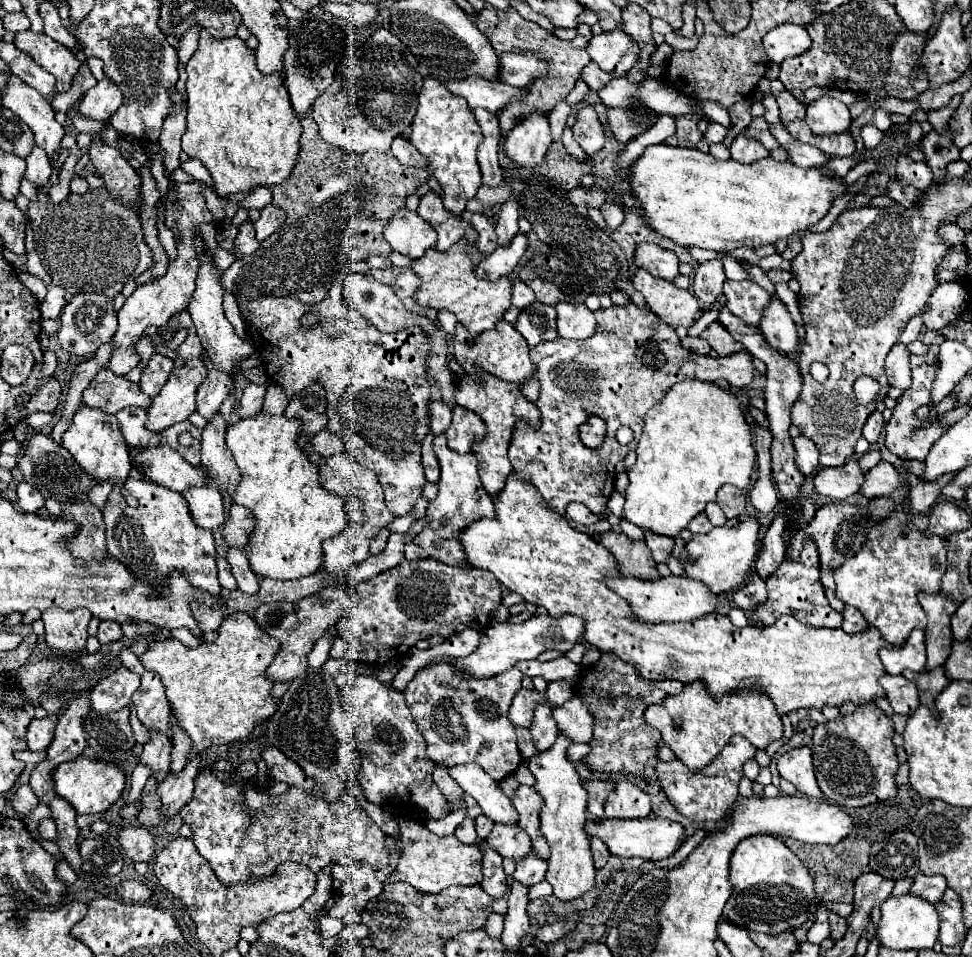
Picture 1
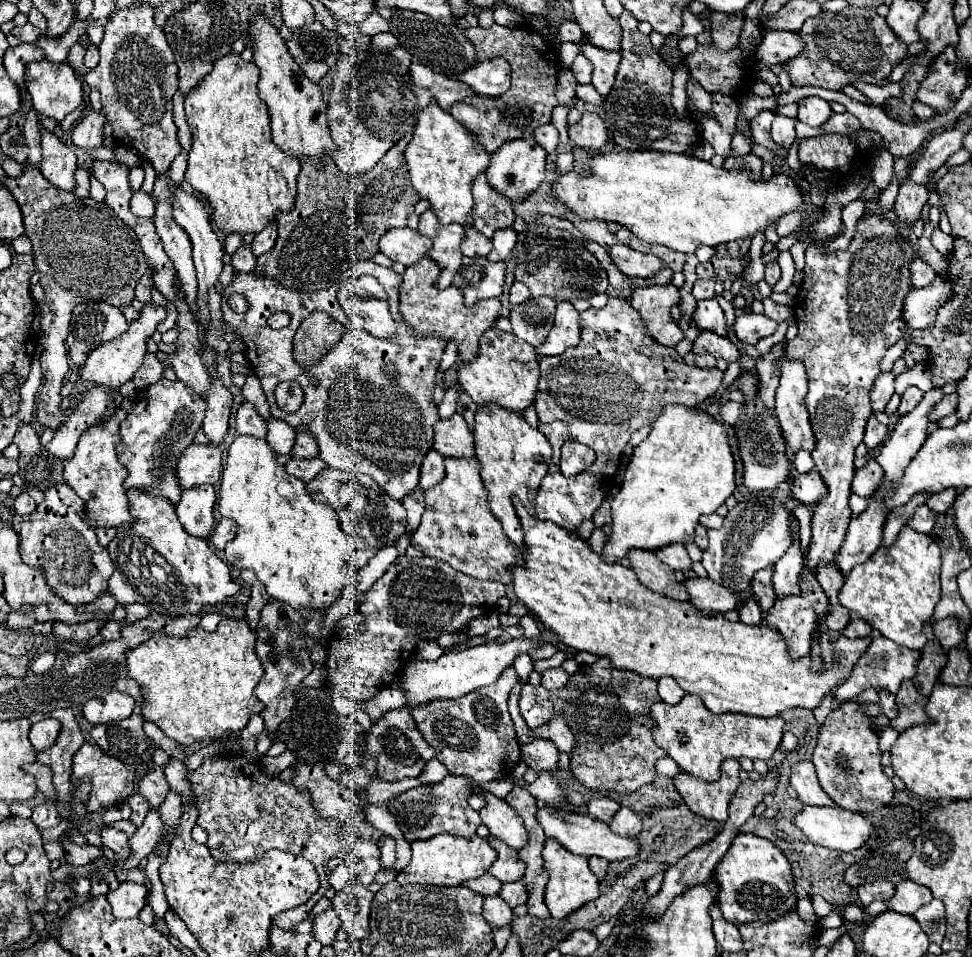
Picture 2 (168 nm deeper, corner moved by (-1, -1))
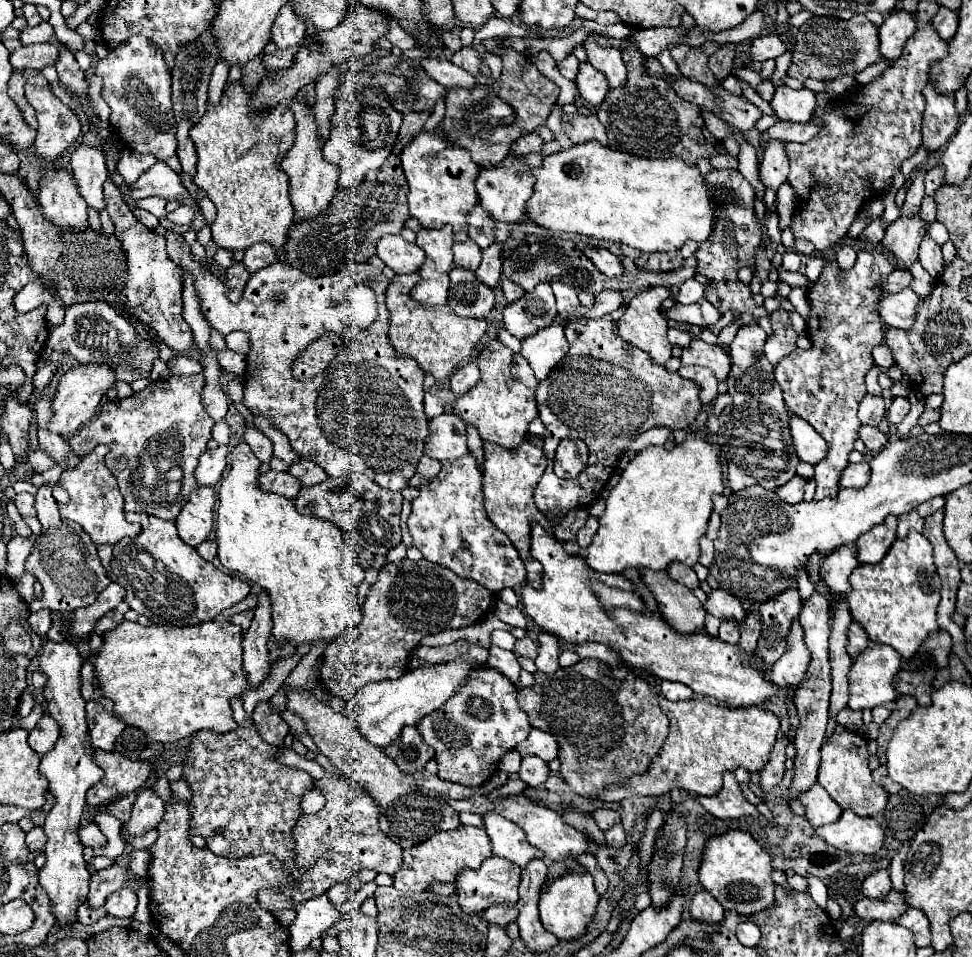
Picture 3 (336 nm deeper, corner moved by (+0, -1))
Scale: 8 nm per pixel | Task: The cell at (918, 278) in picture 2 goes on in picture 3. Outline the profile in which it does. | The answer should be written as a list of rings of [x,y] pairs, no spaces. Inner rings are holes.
[[[895,269],[895,271],[889,275],[887,283],[885,283],[885,291],[887,291],[887,293],[899,293],[899,291],[903,291],[905,287],[909,287],[911,281],[913,281],[913,275],[911,275],[909,269]]]

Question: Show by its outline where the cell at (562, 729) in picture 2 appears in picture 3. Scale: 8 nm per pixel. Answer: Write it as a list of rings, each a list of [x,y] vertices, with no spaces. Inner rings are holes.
[[[531,727],[527,739],[517,745],[517,751],[521,755],[539,755],[545,761],[553,761],[553,759],[557,759],[559,745],[549,731],[541,731],[537,727]]]

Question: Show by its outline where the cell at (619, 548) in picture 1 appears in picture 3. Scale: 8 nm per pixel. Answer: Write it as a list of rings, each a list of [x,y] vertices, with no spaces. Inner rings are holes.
[[[639,569],[643,583],[651,589],[659,609],[663,611],[663,617],[673,623],[677,631],[683,633],[695,633],[701,631],[705,623],[705,609],[699,603],[699,599],[681,583],[671,581],[667,571],[651,571],[651,569]]]

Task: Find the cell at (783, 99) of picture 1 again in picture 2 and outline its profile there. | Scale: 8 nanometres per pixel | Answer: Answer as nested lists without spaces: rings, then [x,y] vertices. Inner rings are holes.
[[[776,115],[776,119],[772,121],[772,131],[770,131],[772,141],[776,141],[784,151],[788,151],[796,139],[794,123],[796,123],[794,117],[790,119],[790,117],[780,117],[780,115]]]

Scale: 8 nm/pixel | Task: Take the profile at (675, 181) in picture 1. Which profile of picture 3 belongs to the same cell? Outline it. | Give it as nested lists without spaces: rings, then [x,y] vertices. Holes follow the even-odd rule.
[[[587,141],[571,149],[563,149],[545,157],[541,169],[533,169],[535,191],[527,203],[529,217],[555,233],[583,233],[587,237],[617,241],[641,251],[677,251],[687,241],[705,243],[715,229],[717,211],[721,207],[719,195],[725,187],[711,187],[699,173],[697,165],[687,165],[683,159],[645,159],[627,155],[601,143]]]

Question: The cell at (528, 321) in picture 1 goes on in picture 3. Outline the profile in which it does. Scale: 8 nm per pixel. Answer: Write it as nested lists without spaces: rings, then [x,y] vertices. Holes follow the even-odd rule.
[[[539,283],[523,299],[509,303],[503,311],[505,329],[517,339],[525,339],[543,327],[549,327],[557,315],[555,297],[549,283]]]

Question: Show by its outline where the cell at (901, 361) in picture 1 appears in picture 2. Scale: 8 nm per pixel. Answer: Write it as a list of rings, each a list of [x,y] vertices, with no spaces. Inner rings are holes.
[[[884,373],[876,377],[876,383],[872,385],[870,393],[870,403],[874,413],[882,413],[886,409],[886,403],[890,401],[894,393],[894,373]]]

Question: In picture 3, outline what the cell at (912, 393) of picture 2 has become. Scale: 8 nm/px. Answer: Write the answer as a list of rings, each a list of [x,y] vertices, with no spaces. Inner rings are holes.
[[[895,397],[893,399],[893,403],[889,405],[889,409],[887,409],[887,419],[889,419],[889,423],[901,423],[901,419],[909,413],[909,407],[911,407],[911,403],[909,403],[909,399],[907,397]]]

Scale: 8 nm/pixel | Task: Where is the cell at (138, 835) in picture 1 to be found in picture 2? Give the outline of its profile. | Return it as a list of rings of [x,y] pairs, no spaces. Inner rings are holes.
[[[100,827],[100,839],[102,845],[108,847],[110,851],[114,851],[118,857],[126,859],[130,855],[130,847],[128,847],[128,837],[112,827]]]

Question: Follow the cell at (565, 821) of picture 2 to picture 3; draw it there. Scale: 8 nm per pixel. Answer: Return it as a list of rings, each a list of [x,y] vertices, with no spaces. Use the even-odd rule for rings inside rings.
[[[485,795],[483,797],[471,797],[471,799],[461,799],[461,801],[451,801],[451,807],[461,813],[461,811],[469,811],[469,813],[477,813],[477,815],[485,815],[487,811],[495,811],[499,815],[503,815],[505,819],[517,823],[525,833],[527,833],[527,841],[541,849],[547,863],[553,863],[553,861],[563,861],[563,859],[577,859],[579,855],[583,853],[589,853],[589,845],[591,845],[591,839],[577,831],[575,827],[571,827],[569,823],[565,823],[565,819],[561,817],[561,813],[541,805],[541,803],[533,803],[531,799],[523,797],[523,795],[513,795],[513,797],[505,797],[505,799],[487,799]]]

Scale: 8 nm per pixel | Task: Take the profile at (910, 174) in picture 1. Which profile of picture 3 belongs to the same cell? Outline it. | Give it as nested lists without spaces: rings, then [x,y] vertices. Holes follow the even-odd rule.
[[[919,213],[911,217],[899,217],[887,227],[883,245],[889,247],[889,251],[901,263],[901,267],[909,269],[911,263],[917,259],[919,243],[925,237],[925,233],[927,233],[927,225],[919,217]]]

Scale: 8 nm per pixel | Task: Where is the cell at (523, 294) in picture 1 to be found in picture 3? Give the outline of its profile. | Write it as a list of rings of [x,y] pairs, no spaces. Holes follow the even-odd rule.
[[[503,279],[501,287],[503,287],[503,291],[505,291],[505,297],[507,297],[507,301],[509,301],[509,303],[513,303],[513,301],[517,301],[517,299],[521,299],[521,297],[525,295],[523,287],[515,285],[515,283],[513,283],[513,281],[509,281],[509,279]]]

